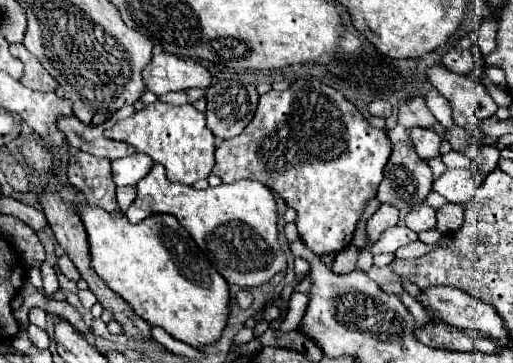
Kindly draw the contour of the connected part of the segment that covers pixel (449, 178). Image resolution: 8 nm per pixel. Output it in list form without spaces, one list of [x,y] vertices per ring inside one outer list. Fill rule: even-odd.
[[[459,168],[459,170],[445,170],[441,178],[433,182],[433,190],[447,198],[447,202],[453,204],[465,204],[473,198],[477,190],[477,182],[471,174],[469,168]]]

